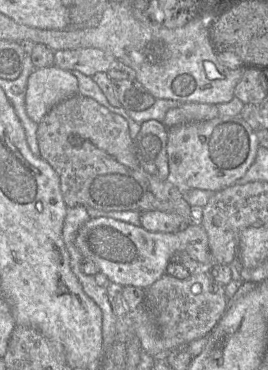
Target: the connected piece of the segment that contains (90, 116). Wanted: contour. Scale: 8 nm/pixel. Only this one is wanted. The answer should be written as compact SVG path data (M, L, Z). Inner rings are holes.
M76 93L55 104L38 123L37 141L40 157L53 167L60 178L60 190L67 207L82 205L102 211L159 210L180 215L187 225L199 222L199 215L195 215L194 209L183 198L180 188L170 180L149 174L140 166L127 121L95 99Z

